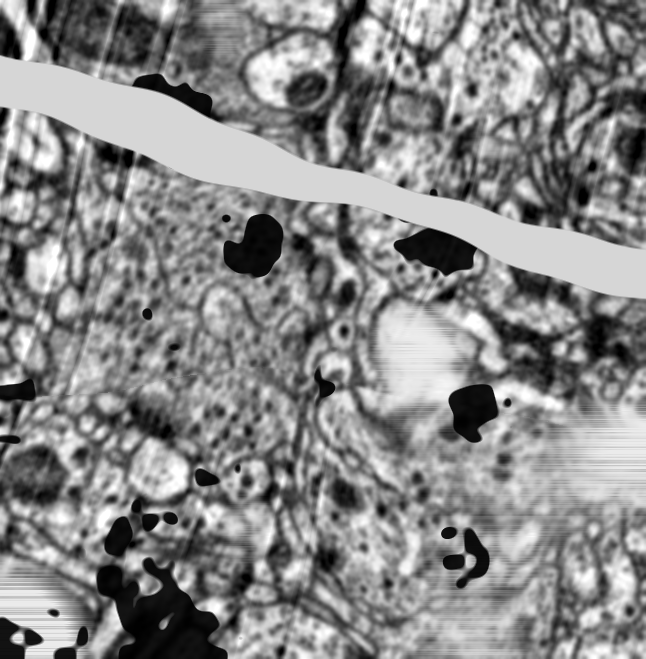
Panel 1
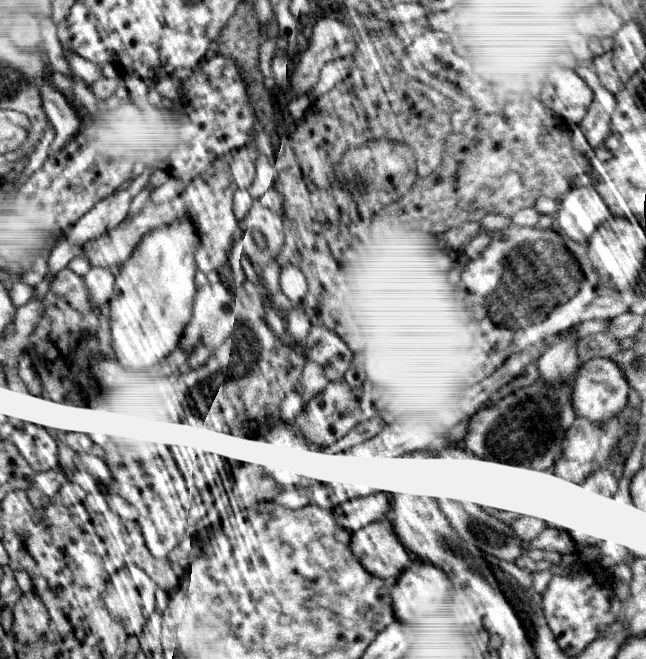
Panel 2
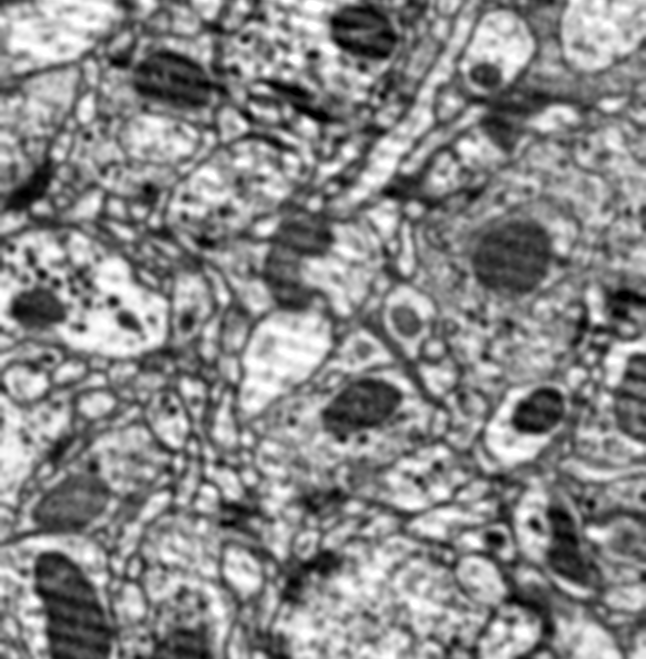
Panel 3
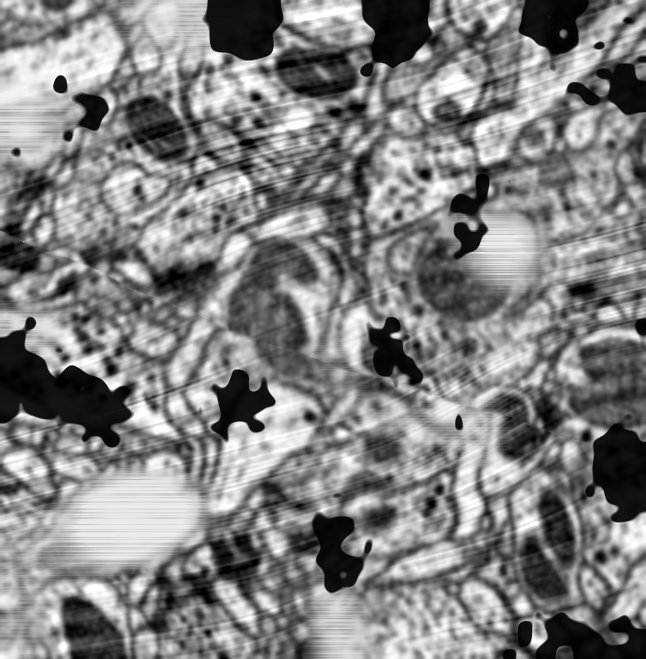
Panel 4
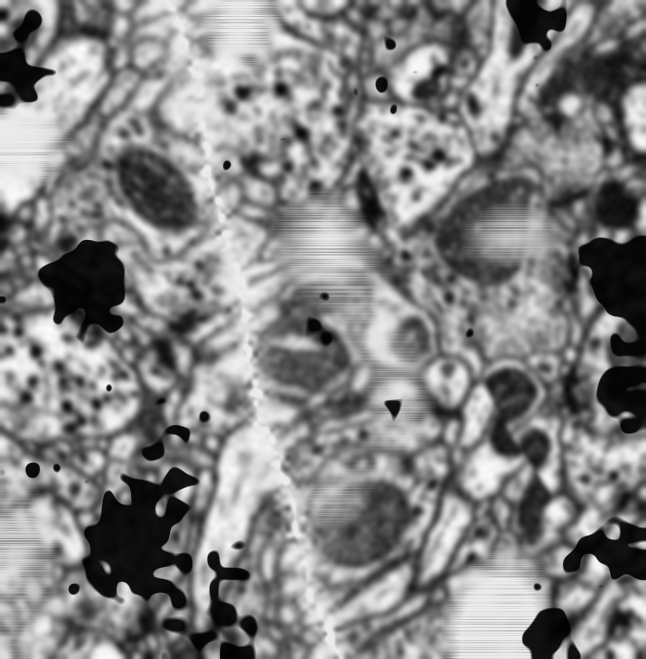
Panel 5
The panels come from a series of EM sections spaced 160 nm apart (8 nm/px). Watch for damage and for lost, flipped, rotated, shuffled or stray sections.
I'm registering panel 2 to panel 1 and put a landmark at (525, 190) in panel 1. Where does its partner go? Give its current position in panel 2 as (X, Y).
(93, 121)

